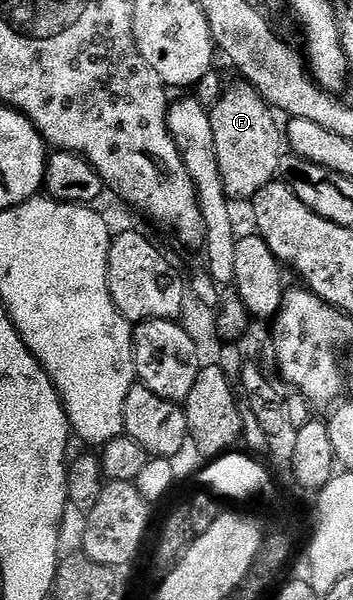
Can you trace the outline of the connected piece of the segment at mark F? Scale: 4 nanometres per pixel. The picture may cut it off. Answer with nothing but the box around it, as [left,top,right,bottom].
[208,81,283,200]

